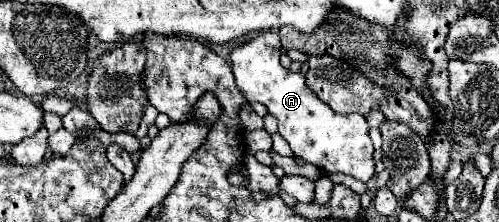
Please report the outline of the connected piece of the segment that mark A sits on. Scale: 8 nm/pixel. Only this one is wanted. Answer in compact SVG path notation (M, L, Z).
M275 30L261 32L251 40L239 44L231 52L231 68L237 88L249 102L261 102L279 122L279 134L287 140L293 154L325 174L343 172L361 182L369 182L375 176L373 142L369 138L369 126L361 114L337 114L307 86L303 72L289 72L279 64L281 42Z

